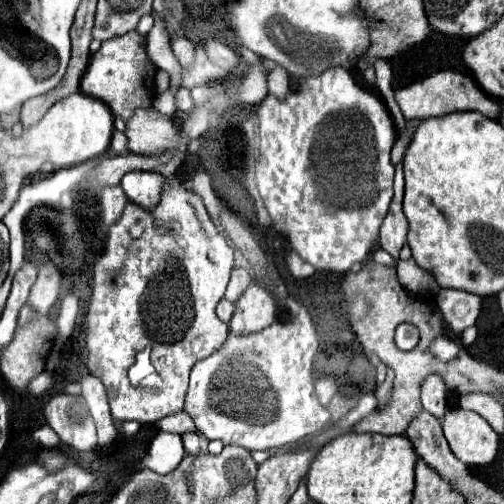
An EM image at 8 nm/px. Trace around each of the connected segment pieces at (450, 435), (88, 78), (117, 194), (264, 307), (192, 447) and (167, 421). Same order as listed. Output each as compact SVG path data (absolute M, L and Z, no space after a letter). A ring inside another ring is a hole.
M454 408L442 418L444 436L458 460L466 466L488 466L494 462L500 436L476 412Z
M136 30L124 34L122 38L112 38L102 42L100 50L92 54L90 66L82 76L80 90L92 98L102 100L116 118L130 118L136 108L152 108L154 96L154 78L158 68L150 60L148 52L148 38Z
M112 186L112 188L104 188L102 190L102 200L100 200L100 206L102 206L102 222L106 226L112 226L114 222L118 222L118 218L122 216L122 210L126 208L126 194L120 186Z
M252 284L236 302L228 330L230 334L260 332L276 320L274 312L276 312L276 306L270 294L258 284Z
M186 432L186 434L182 434L182 442L184 442L184 446L186 446L186 450L188 450L190 454L198 454L198 452L200 452L200 438L198 438L196 432Z
M182 410L178 414L172 414L172 416L166 416L158 422L158 428L160 430L166 430L166 432L176 432L176 434L182 434L186 430L194 430L194 422L188 418L188 414Z

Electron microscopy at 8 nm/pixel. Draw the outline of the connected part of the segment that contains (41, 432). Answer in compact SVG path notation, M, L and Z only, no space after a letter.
M44 424L36 429L33 432L33 437L38 441L38 444L40 444L42 448L56 448L56 446L60 444L56 432L54 432L48 424Z

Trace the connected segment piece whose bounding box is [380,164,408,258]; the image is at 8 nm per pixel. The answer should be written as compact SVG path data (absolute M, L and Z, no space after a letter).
M398 164L394 176L394 198L380 228L380 248L394 258L398 258L400 248L406 244L406 232L408 232L408 222L406 216L402 214L402 196L404 196L404 176L402 176L402 164Z

